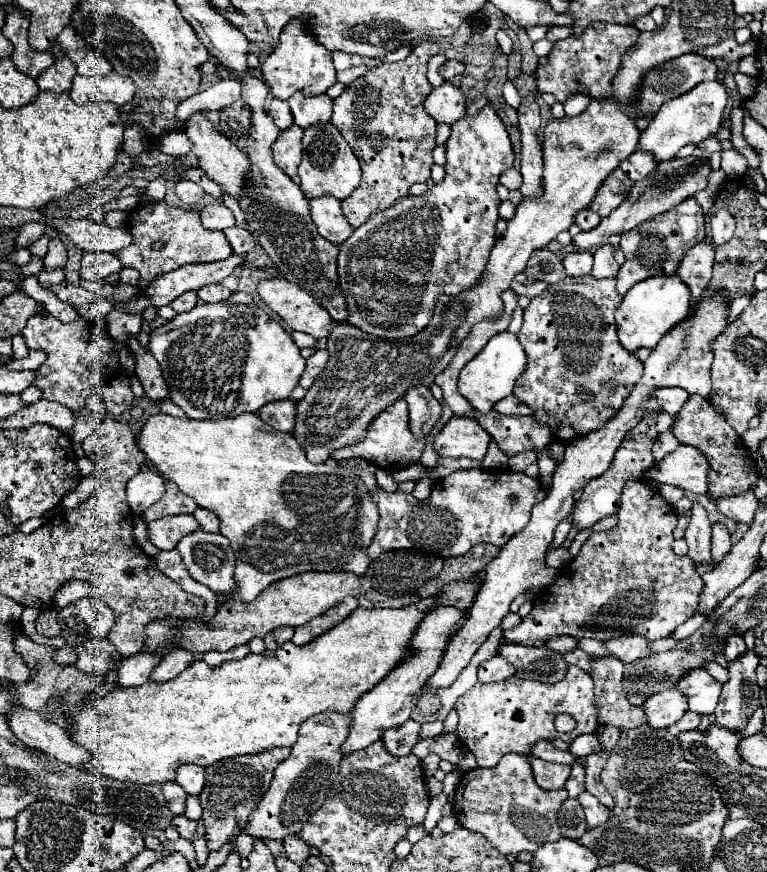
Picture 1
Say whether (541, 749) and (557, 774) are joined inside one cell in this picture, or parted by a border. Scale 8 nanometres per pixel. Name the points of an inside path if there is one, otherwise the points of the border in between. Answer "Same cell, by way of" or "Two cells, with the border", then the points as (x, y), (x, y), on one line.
Two cells, with the border (530, 758), (541, 758), (542, 760), (548, 762), (571, 765)

